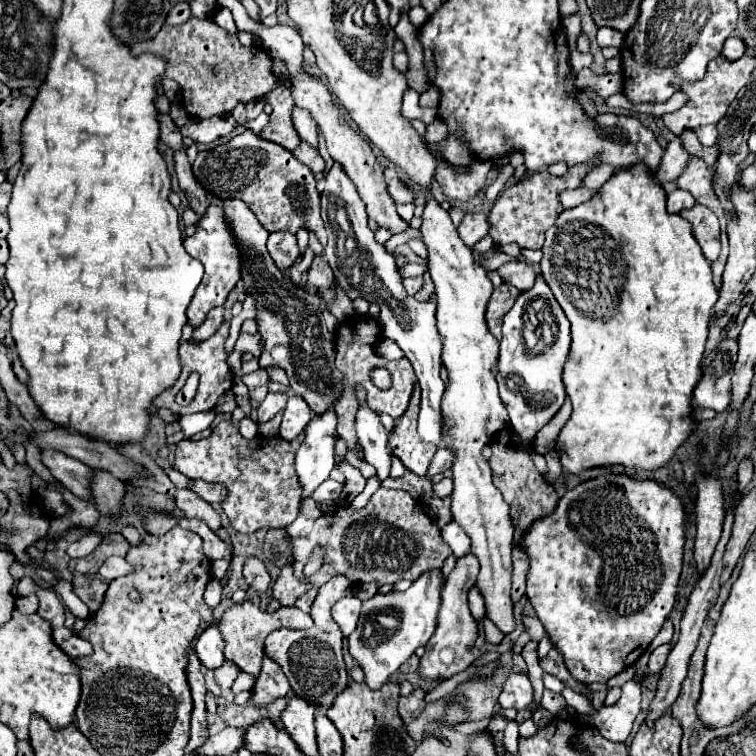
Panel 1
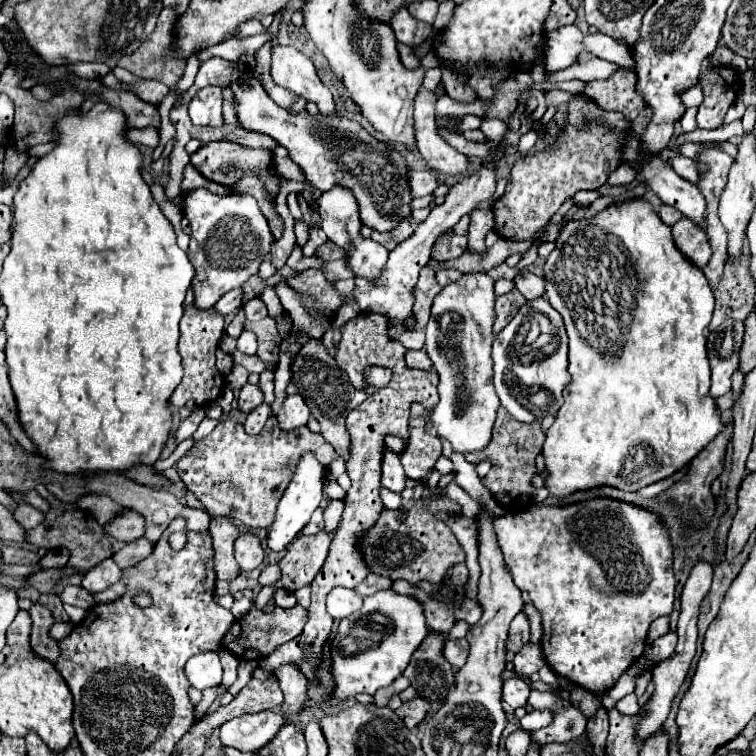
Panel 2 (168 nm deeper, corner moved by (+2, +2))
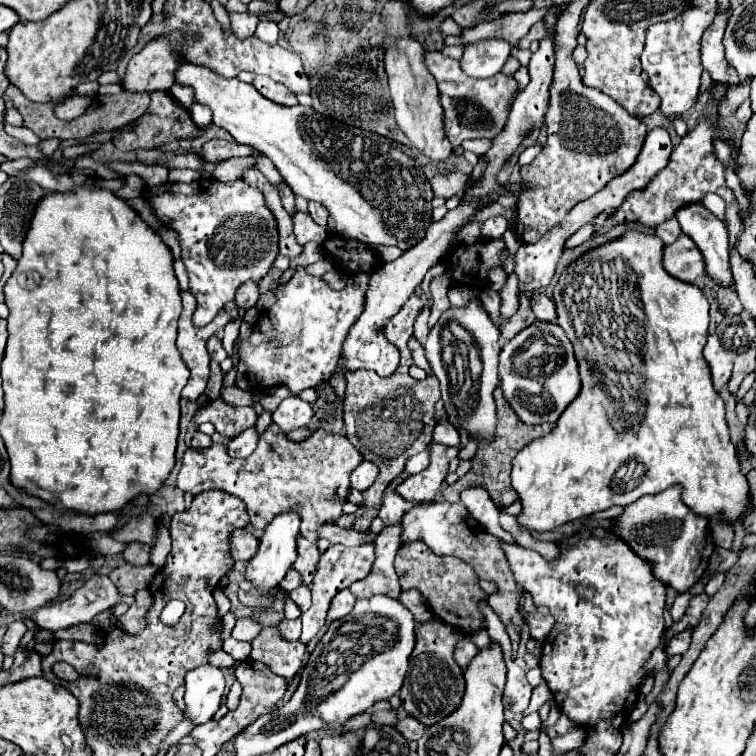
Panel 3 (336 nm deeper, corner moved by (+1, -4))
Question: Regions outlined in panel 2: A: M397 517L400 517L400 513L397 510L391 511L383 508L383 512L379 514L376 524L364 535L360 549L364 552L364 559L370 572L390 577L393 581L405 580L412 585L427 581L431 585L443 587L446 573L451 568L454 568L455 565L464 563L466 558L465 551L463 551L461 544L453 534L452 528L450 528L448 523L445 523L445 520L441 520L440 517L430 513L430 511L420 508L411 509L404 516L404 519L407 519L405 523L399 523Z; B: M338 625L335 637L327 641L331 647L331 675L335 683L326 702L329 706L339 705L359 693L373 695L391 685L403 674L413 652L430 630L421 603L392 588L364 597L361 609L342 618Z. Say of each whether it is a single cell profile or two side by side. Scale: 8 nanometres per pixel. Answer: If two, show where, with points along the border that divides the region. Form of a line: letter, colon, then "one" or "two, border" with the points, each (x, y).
A: one
B: one

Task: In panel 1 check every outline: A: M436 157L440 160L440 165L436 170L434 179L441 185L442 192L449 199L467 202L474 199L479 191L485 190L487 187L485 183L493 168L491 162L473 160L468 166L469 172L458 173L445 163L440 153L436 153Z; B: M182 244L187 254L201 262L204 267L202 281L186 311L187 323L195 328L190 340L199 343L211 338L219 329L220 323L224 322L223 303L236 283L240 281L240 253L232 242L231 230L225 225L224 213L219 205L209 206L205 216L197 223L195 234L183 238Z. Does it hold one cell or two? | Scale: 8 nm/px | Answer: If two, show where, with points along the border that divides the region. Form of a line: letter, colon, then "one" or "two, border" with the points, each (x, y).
A: one
B: two, border (221, 306), (215, 306), (195, 328)

